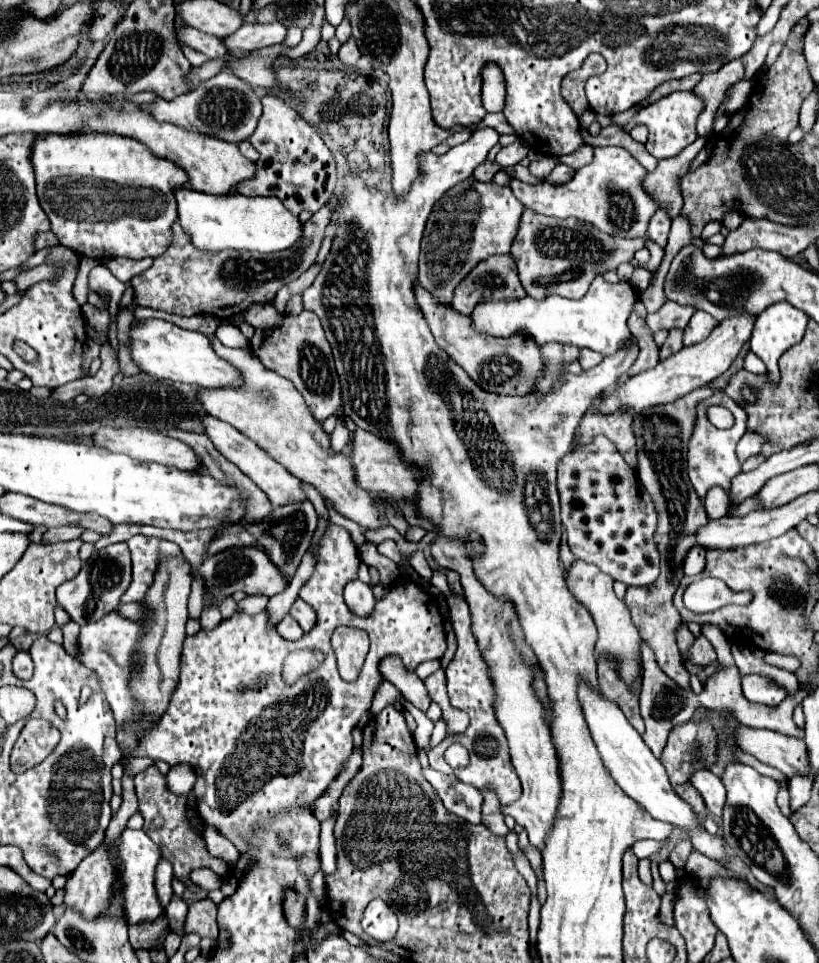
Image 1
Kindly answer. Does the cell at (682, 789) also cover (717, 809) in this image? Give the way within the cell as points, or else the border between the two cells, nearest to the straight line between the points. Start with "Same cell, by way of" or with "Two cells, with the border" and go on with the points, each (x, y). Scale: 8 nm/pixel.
Two cells, with the border (689, 783), (691, 783), (699, 791), (699, 794), (701, 794), (701, 796), (703, 797), (703, 800), (706, 804), (707, 814)

